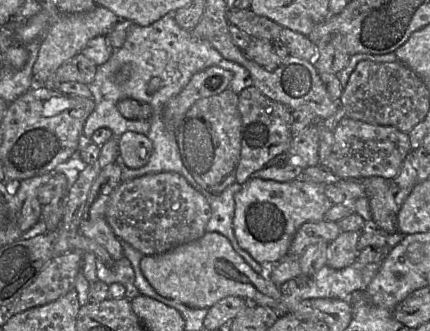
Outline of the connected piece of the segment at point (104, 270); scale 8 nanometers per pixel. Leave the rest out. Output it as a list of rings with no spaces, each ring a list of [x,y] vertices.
[[[95,256],[95,263],[98,280],[107,285],[121,283],[126,289],[125,297],[130,300],[141,294],[135,286],[134,270],[127,257],[115,261],[112,266],[107,266]]]

